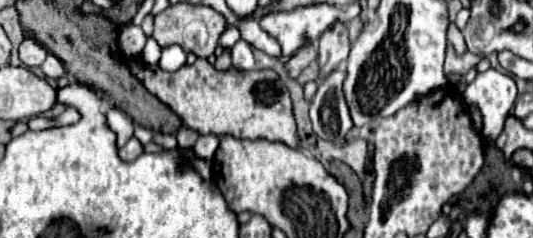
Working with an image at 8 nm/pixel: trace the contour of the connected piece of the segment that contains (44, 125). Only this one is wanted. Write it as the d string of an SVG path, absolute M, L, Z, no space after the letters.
M41 114L39 117L36 117L28 122L28 128L30 130L44 130L55 126L70 125L70 124L57 124L57 120L59 120L59 118L55 116L55 118L53 118L53 122L55 122L55 124L51 124L51 126L49 126L49 120L45 120L45 118L43 118L43 114Z

